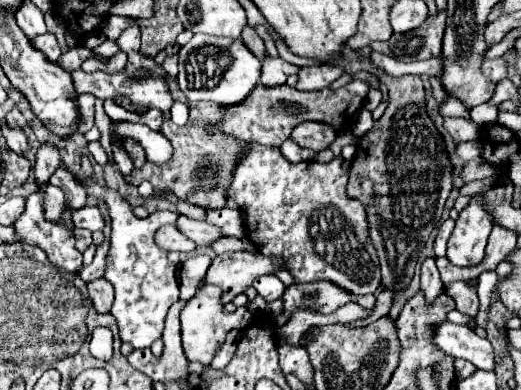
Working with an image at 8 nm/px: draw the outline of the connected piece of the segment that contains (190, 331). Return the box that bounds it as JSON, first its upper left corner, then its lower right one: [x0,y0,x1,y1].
[180,287,253,367]

